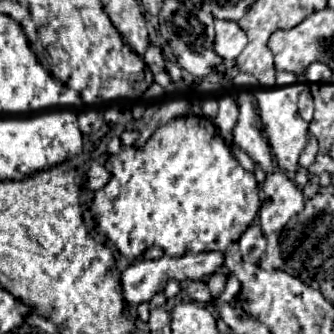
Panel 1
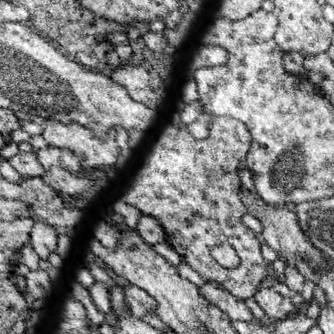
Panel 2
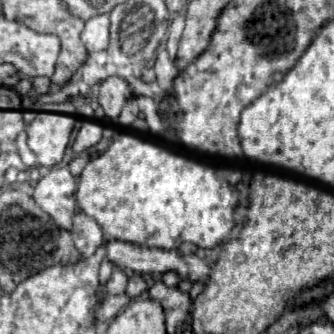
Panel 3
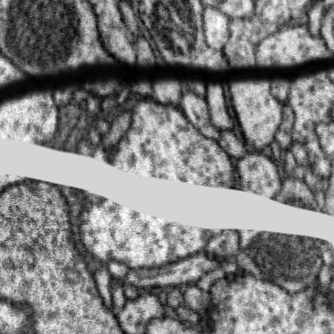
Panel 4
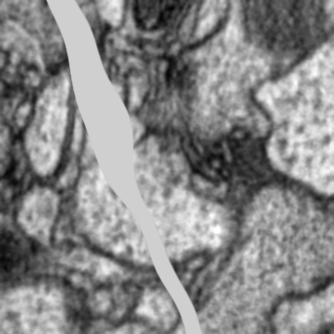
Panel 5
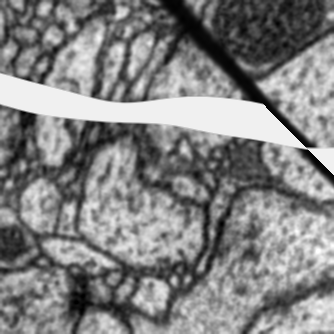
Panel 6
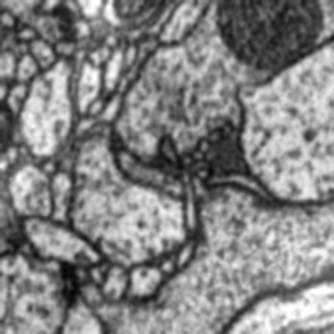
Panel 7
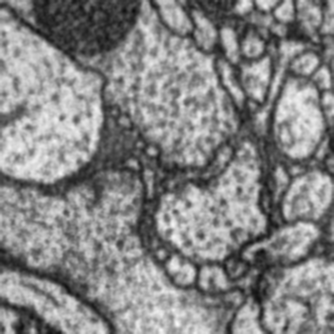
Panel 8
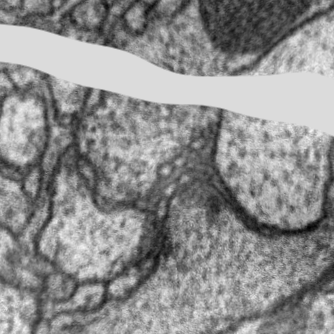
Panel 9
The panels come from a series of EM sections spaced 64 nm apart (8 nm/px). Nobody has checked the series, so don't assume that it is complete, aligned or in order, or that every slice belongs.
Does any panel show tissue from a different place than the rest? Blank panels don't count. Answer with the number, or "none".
2

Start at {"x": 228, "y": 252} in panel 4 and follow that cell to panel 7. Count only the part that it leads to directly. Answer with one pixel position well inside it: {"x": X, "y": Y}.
{"x": 61, "y": 185}

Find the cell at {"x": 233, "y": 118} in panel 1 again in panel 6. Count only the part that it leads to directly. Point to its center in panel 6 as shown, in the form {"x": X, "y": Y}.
{"x": 139, "y": 49}

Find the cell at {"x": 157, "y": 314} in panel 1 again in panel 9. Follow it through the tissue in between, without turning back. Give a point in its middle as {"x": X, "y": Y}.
{"x": 117, "y": 288}

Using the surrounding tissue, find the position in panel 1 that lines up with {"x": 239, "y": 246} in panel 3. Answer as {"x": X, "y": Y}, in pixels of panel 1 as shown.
{"x": 98, "y": 250}

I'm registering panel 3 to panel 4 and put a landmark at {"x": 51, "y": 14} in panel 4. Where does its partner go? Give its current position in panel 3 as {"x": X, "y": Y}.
{"x": 259, "y": 13}

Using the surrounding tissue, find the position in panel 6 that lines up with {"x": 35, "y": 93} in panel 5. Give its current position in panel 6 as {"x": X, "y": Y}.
{"x": 56, "y": 50}

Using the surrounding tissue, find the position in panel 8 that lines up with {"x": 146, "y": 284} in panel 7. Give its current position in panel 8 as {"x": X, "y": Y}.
{"x": 182, "y": 279}

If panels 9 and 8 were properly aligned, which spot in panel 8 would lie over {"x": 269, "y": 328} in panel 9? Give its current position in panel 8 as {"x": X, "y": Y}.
{"x": 29, "y": 290}

